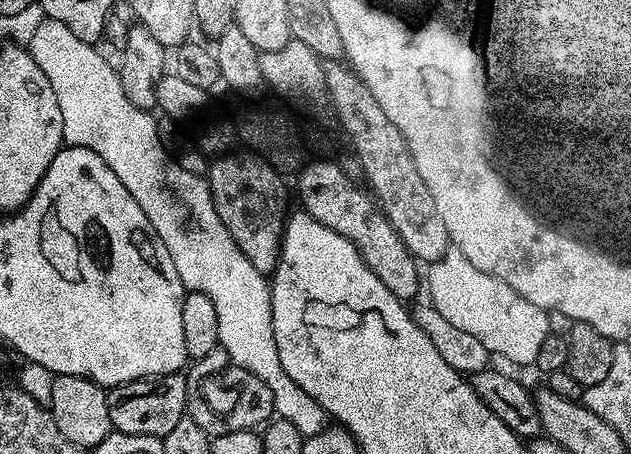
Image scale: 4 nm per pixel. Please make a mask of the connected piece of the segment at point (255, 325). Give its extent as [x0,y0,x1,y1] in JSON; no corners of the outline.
[29,17,329,438]

